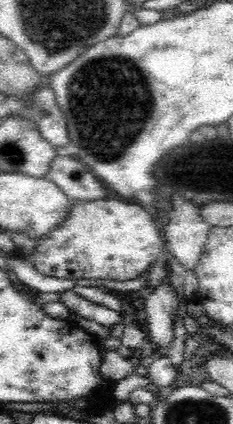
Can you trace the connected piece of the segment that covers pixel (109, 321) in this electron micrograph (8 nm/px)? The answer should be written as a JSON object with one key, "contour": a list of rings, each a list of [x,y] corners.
{"contour":[[[62,291],[60,302],[64,303],[70,310],[76,312],[80,317],[94,320],[94,322],[105,326],[109,331],[114,325],[122,323],[122,311],[112,310],[88,301],[86,298],[74,293],[74,291]]]}

